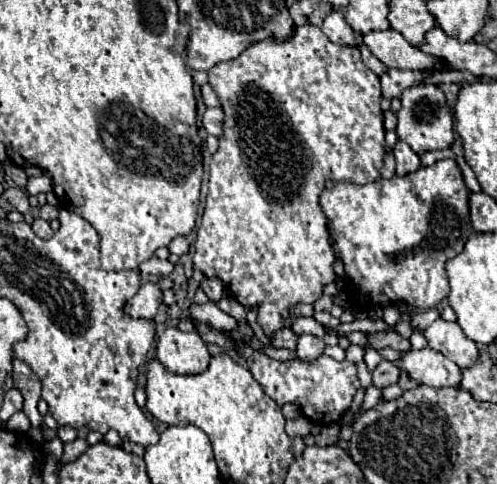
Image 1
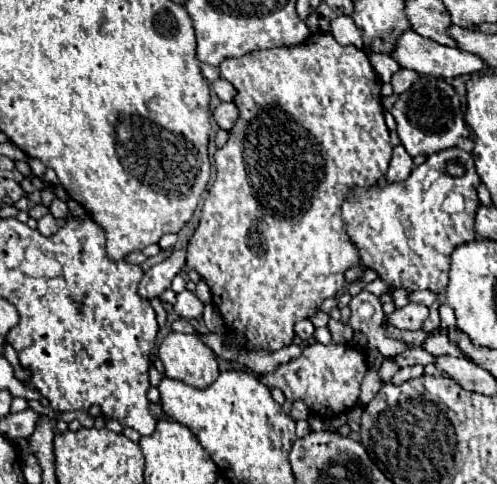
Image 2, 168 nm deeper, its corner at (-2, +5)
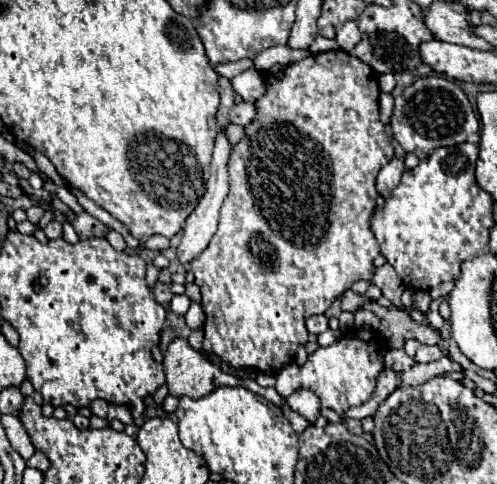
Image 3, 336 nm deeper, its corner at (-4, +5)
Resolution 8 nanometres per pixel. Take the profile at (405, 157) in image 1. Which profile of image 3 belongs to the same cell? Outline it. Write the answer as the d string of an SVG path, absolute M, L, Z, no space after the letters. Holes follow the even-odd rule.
M394 158L390 160L378 174L376 178L376 190L382 198L390 198L392 190L400 184L400 178L402 178L402 172L404 172L404 160L400 158Z

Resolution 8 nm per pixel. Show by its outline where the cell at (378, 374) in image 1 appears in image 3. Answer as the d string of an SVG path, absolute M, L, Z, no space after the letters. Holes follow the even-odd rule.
M420 346L418 348L418 352L416 352L416 356L414 356L414 360L416 362L432 362L432 360L438 360L438 358L442 358L444 354L442 354L442 350L438 348L438 346Z

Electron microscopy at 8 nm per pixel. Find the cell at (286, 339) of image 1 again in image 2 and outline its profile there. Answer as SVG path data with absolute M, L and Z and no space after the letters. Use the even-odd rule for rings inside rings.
M300 320L294 324L294 332L296 332L296 336L300 336L300 340L308 340L314 334L314 326L310 320Z

